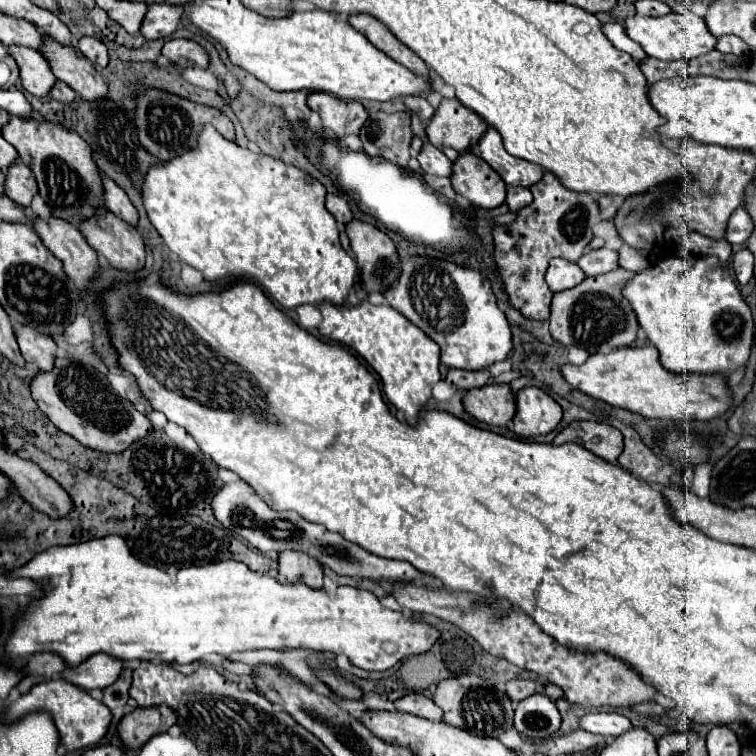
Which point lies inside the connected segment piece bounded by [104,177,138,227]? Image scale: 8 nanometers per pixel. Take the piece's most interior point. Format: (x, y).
(118, 202)

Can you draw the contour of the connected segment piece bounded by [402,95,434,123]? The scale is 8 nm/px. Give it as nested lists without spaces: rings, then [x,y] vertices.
[[[410,95],[408,99],[402,99],[402,101],[404,101],[404,105],[410,111],[414,111],[420,117],[422,123],[426,123],[432,117],[432,113],[434,113],[434,107],[424,97],[420,97],[420,95]]]

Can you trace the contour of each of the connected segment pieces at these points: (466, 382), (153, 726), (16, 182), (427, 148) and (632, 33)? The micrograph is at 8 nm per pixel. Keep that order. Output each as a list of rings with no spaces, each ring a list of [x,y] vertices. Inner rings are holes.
[[[450,369],[448,375],[446,375],[446,381],[450,385],[454,385],[456,389],[462,389],[462,391],[470,391],[470,389],[476,389],[476,387],[484,387],[490,379],[490,373],[484,369],[484,371],[464,371],[464,369]]]
[[[150,707],[150,709],[134,709],[122,717],[118,723],[118,737],[124,747],[130,751],[138,751],[150,737],[158,733],[166,733],[176,723],[176,715],[170,707]]]
[[[18,159],[6,173],[6,195],[14,203],[28,207],[36,197],[36,193],[38,193],[38,187],[32,171]]]
[[[424,145],[418,153],[418,161],[422,171],[434,177],[448,177],[452,171],[452,163],[448,161],[448,157],[434,145]]]
[[[668,13],[664,17],[628,17],[624,21],[626,33],[630,39],[640,43],[648,57],[662,59],[662,61],[690,61],[700,55],[706,55],[716,47],[716,37],[708,31],[702,17],[694,13]]]

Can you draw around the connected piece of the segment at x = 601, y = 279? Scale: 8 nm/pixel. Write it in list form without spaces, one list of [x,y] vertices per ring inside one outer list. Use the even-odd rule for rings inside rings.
[[[618,267],[616,271],[586,277],[580,285],[554,293],[552,299],[552,315],[550,315],[550,333],[556,341],[566,347],[582,347],[588,353],[610,351],[616,347],[632,345],[638,337],[638,319],[632,311],[632,305],[622,295],[624,283],[634,275],[634,271],[626,271]]]

